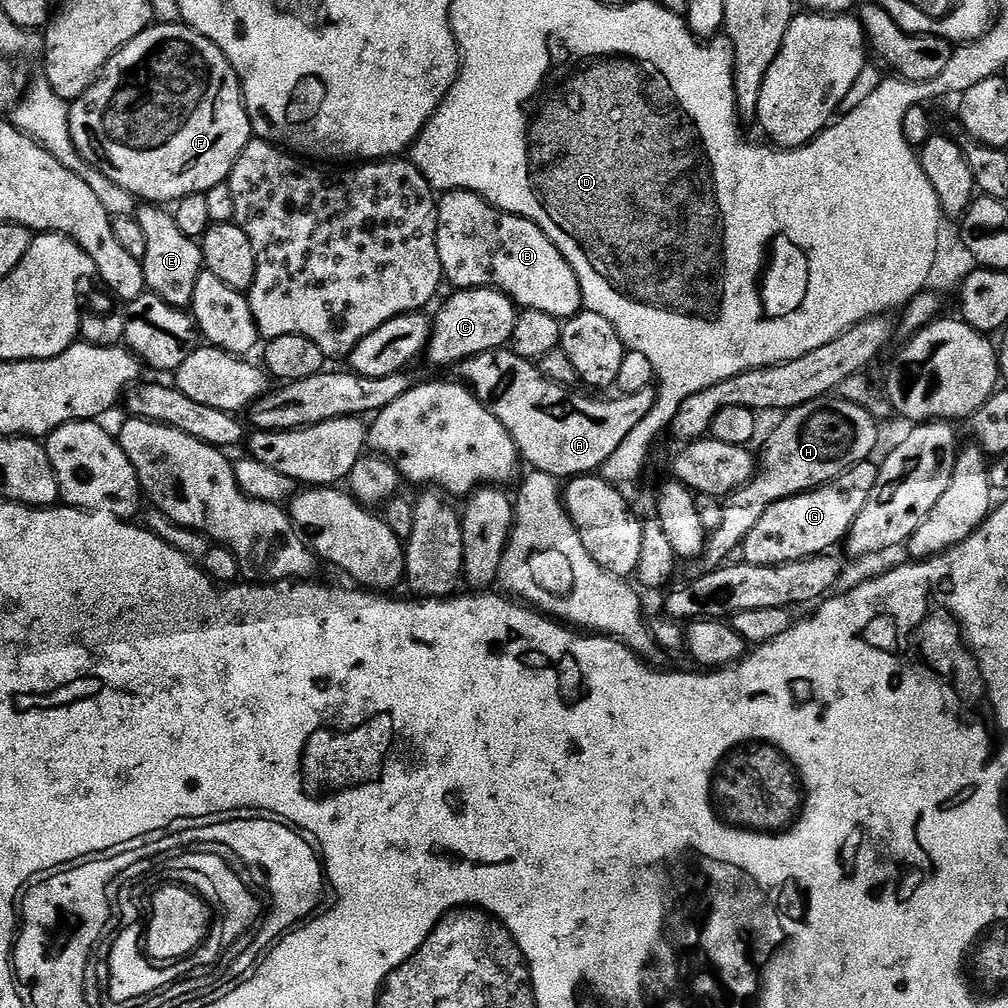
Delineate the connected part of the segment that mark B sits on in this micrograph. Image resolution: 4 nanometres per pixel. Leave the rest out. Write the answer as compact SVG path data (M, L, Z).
M445 192L439 197L436 205L436 241L438 242L438 258L442 262L442 270L444 271L444 280L452 283L453 289L461 288L496 288L500 292L505 292L511 298L513 304L520 310L542 310L542 314L550 314L554 319L561 322L567 322L576 316L584 308L584 299L582 298L582 290L578 278L574 274L574 270L570 266L570 262L566 262L566 258L558 250L558 246L554 246L554 242L550 242L548 235L544 233L540 227L534 222L530 222L521 216L515 216L509 212L504 212L500 208L495 208L489 204L487 200L483 200L478 194L473 192Z

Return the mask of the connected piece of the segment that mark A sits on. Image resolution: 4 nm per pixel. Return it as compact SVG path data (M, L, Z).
M497 350L483 352L458 365L459 379L467 384L476 396L510 430L514 442L518 446L521 457L529 469L545 472L557 478L575 478L587 476L603 469L604 463L622 446L627 436L639 428L643 420L647 420L650 410L656 405L655 387L638 390L629 396L621 395L620 400L595 400L592 396L583 396L580 392L572 392L571 387L550 382L540 373L533 361L523 360L517 352Z

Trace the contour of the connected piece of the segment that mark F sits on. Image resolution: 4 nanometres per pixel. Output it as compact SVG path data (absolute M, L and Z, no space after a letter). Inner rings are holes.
M183 22L179 24L153 23L151 28L138 34L138 38L126 42L126 46L122 46L122 50L118 50L118 54L114 54L114 58L110 58L110 62L104 68L104 73L101 74L94 87L86 90L86 94L71 105L68 113L68 125L70 134L80 153L83 154L84 160L90 162L102 174L106 174L106 178L110 178L110 182L118 182L118 186L122 186L122 190L130 190L130 194L134 194L144 202L168 202L164 200L179 202L182 198L203 194L214 186L225 183L232 173L234 162L254 136L252 123L248 117L248 108L244 104L244 89L231 62L226 58L226 54L222 54L222 50L213 40L198 34Z

